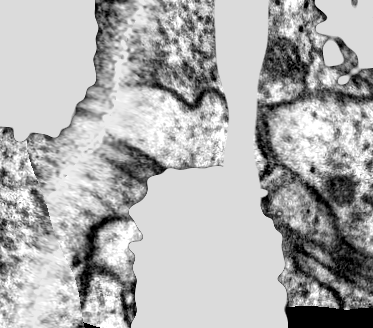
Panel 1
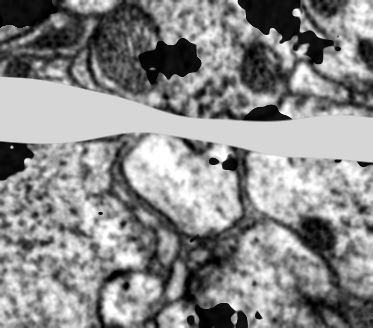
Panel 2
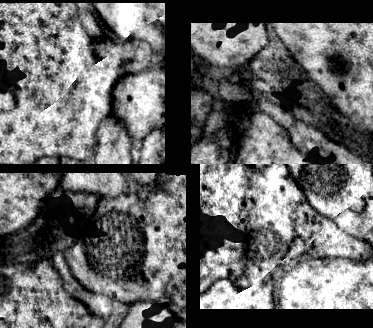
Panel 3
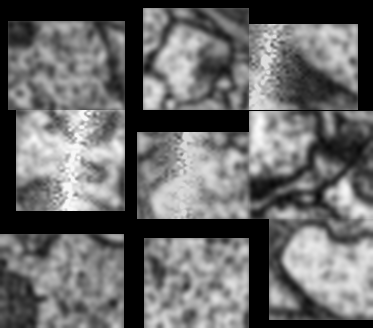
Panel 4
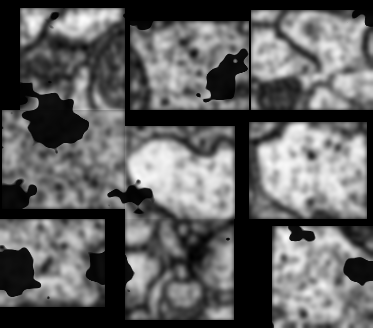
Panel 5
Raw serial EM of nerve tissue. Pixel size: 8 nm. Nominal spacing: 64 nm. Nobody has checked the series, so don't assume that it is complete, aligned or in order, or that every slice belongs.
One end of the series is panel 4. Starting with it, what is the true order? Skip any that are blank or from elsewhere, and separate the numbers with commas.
4, 3, 1, 2, 5

